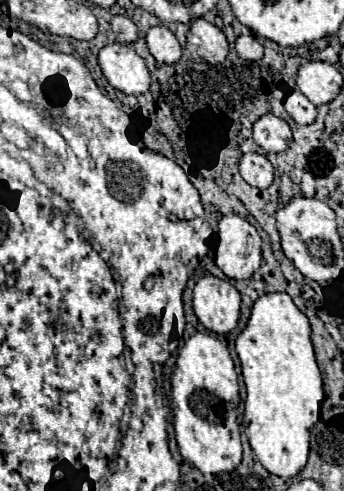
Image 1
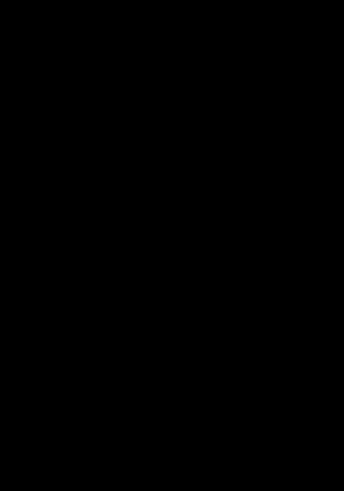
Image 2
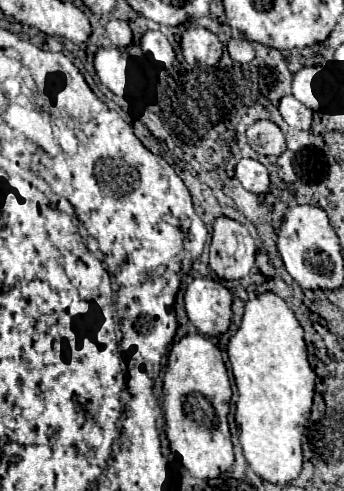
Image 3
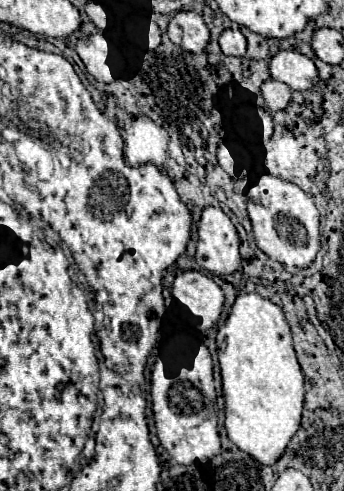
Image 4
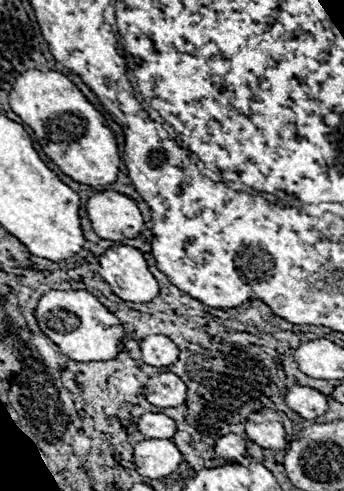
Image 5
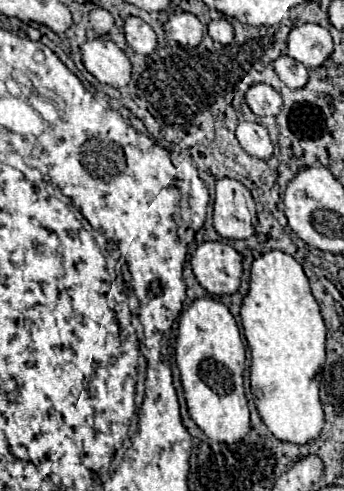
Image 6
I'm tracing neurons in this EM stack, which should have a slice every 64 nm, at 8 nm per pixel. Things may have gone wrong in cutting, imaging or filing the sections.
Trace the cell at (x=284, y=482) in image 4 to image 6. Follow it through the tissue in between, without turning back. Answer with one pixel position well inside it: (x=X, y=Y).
(x=291, y=490)

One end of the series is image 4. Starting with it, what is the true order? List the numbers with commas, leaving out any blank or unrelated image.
4, 5, 1, 3, 6

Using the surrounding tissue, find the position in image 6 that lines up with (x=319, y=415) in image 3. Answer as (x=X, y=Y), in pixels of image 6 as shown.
(x=331, y=369)

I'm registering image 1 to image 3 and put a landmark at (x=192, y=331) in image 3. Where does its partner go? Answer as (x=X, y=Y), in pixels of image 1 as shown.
(x=203, y=331)

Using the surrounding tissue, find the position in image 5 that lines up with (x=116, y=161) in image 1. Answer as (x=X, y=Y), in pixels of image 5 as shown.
(x=274, y=278)

